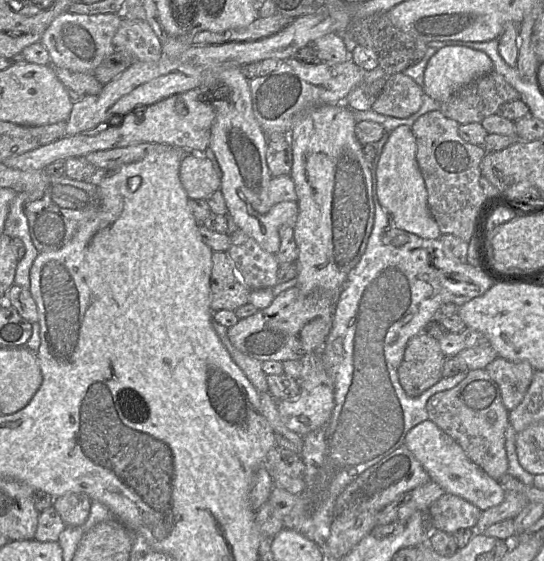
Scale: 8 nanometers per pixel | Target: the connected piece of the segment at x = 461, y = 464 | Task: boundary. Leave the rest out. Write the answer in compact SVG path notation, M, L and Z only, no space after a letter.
M430 420L419 423L407 433L404 445L445 493L457 495L475 505L480 511L486 511L503 502L505 491L498 481L487 475L473 463L463 449L450 436Z

